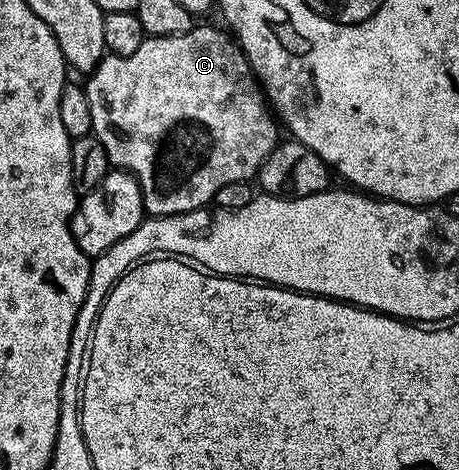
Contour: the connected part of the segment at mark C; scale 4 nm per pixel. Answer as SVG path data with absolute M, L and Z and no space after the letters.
M195 24L192 25L189 32L181 36L144 37L141 48L137 48L133 56L117 56L108 53L86 79L85 89L89 100L89 116L93 116L91 129L94 136L97 140L101 140L101 144L105 144L105 152L109 156L112 167L126 170L135 177L141 188L144 211L148 215L164 218L204 209L208 204L213 203L214 194L220 191L225 184L233 184L237 181L250 183L258 175L261 164L269 156L269 152L273 152L273 148L280 141L281 135L275 131L276 119L269 109L269 103L260 87L258 78L251 70L249 60L244 56L243 49L239 47L234 37L226 29L223 30L218 30L215 26Z

